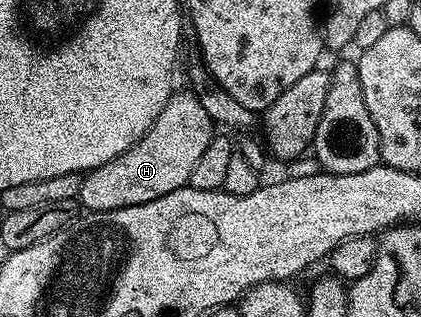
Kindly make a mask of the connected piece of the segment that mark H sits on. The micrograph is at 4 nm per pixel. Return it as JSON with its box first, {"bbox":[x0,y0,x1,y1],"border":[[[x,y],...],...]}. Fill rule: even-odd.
{"bbox":[78,93,217,214],"border":[[[172,93],[168,97],[163,111],[149,132],[137,140],[137,144],[121,152],[121,156],[82,175],[78,201],[81,206],[83,202],[84,211],[100,214],[137,204],[149,204],[149,200],[157,200],[188,185],[197,159],[205,153],[205,148],[209,148],[209,140],[216,137],[217,126],[194,93],[186,93]]]}

